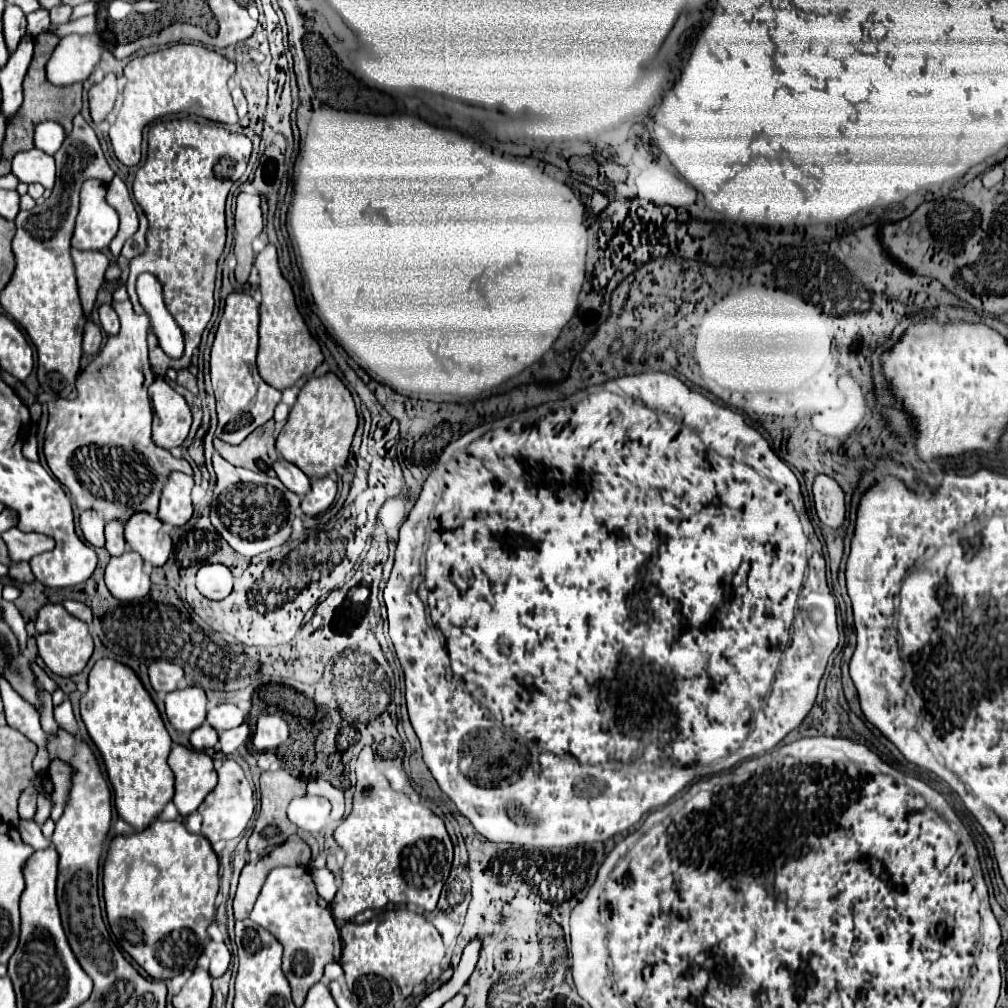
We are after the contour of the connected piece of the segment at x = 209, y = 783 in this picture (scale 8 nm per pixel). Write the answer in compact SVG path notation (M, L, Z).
M175 744L169 754L169 766L175 774L173 802L181 816L189 816L217 784L213 760L205 752Z

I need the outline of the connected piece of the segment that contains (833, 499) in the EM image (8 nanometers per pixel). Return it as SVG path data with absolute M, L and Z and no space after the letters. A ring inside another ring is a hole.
M817 476L813 484L813 498L819 520L829 528L841 528L845 520L845 496L839 484L829 476Z

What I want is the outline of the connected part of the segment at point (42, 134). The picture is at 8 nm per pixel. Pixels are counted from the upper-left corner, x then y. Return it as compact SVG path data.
M43 122L35 128L35 148L55 154L65 140L65 128L59 122Z

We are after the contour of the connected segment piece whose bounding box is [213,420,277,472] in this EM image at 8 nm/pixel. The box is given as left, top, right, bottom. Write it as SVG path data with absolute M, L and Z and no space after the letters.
M269 420L267 424L251 432L247 440L243 440L237 446L231 446L219 438L215 438L213 444L215 444L215 450L233 466L243 466L243 468L261 472L263 468L271 468L277 458L273 432L275 432L275 422Z

